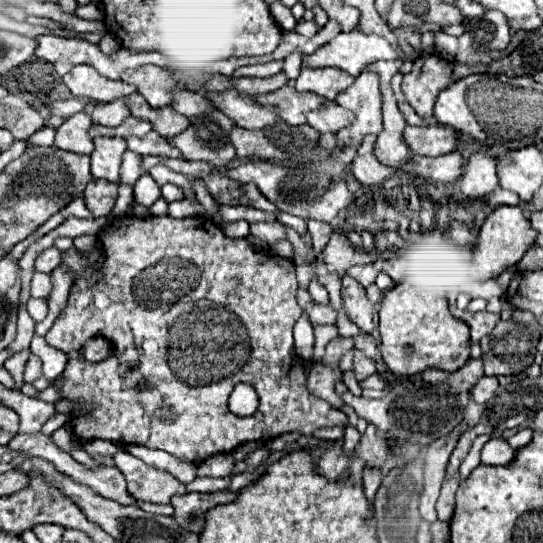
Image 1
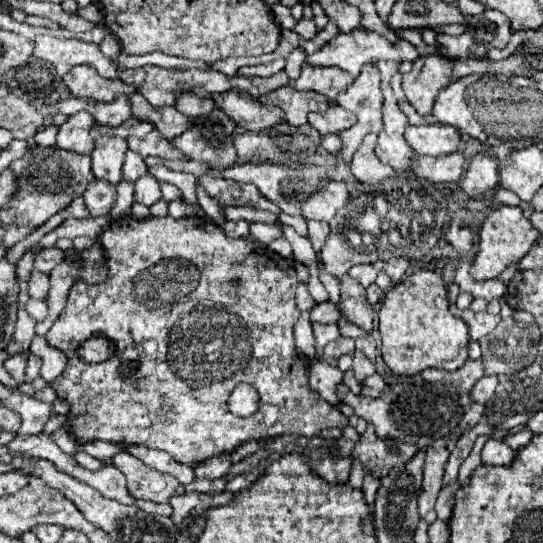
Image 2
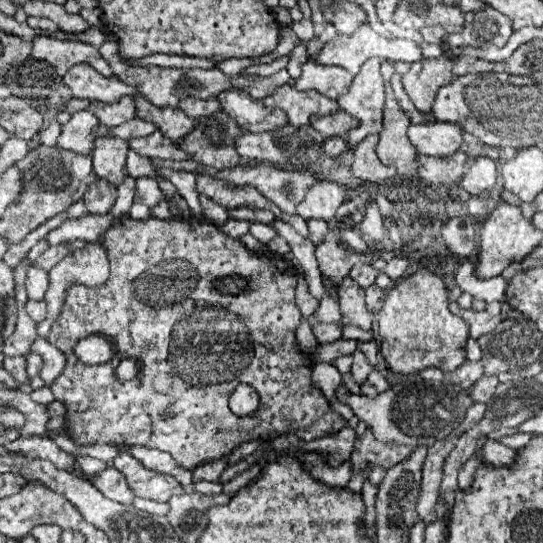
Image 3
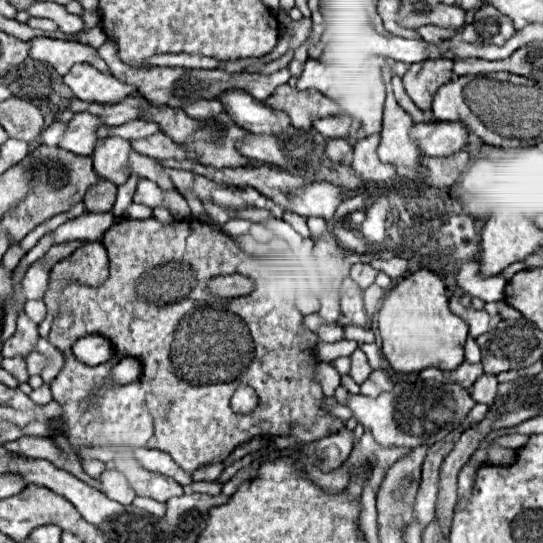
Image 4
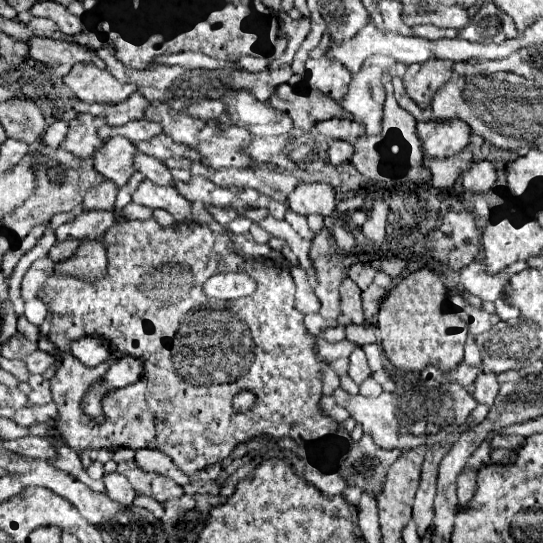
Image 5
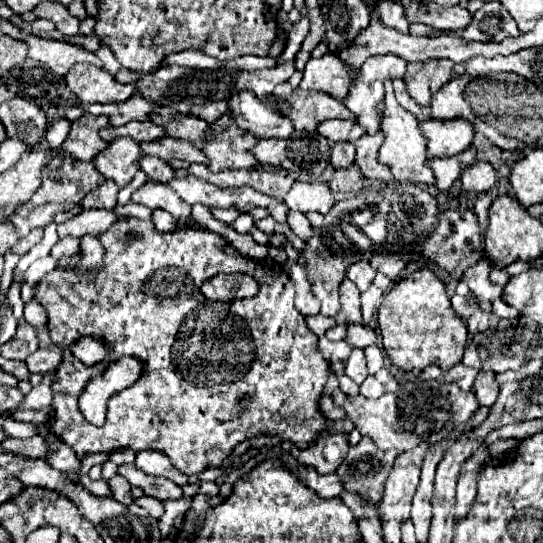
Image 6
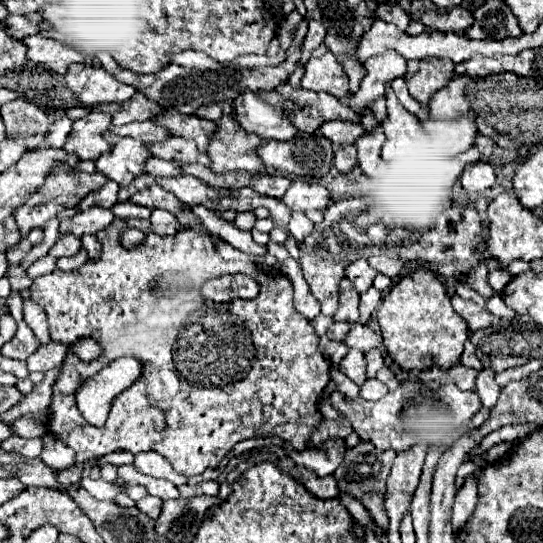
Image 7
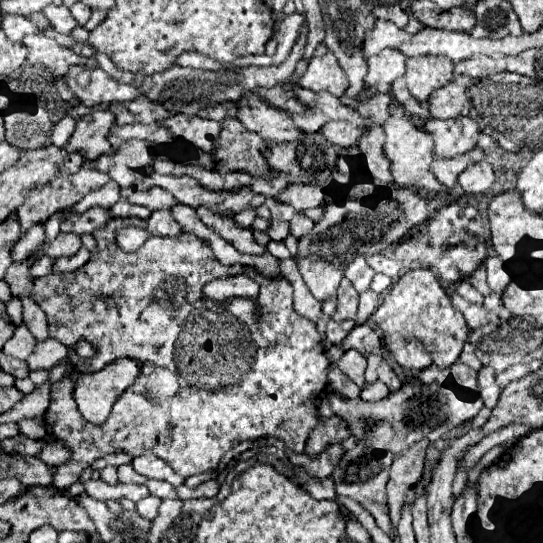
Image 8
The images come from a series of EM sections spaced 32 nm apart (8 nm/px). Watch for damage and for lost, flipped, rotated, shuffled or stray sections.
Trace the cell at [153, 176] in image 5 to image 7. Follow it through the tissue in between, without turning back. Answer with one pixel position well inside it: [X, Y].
[155, 167]

